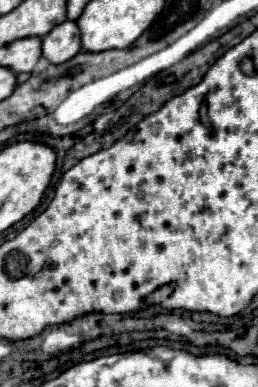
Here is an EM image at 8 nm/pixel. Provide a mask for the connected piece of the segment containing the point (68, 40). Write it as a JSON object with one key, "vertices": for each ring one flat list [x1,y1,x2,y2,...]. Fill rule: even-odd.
{"vertices":[[65,20,43,38,43,56,51,64,63,64,79,52,81,52,81,36,79,26,73,20]]}

